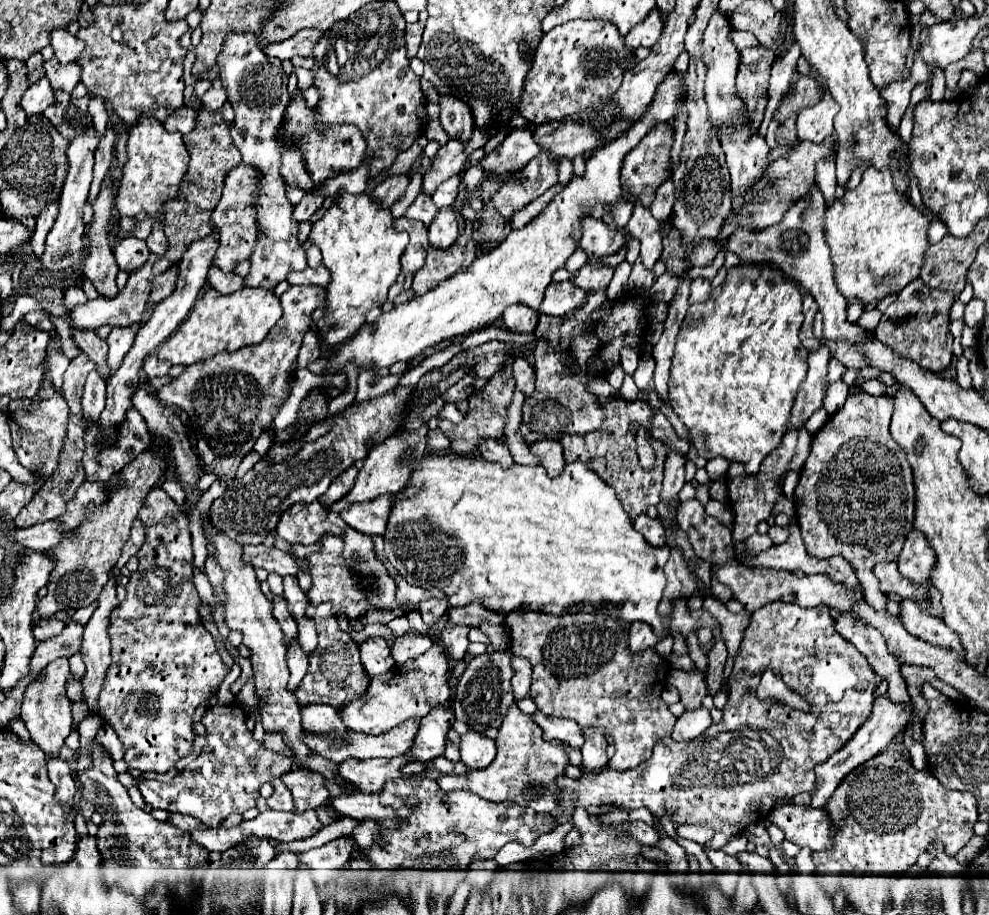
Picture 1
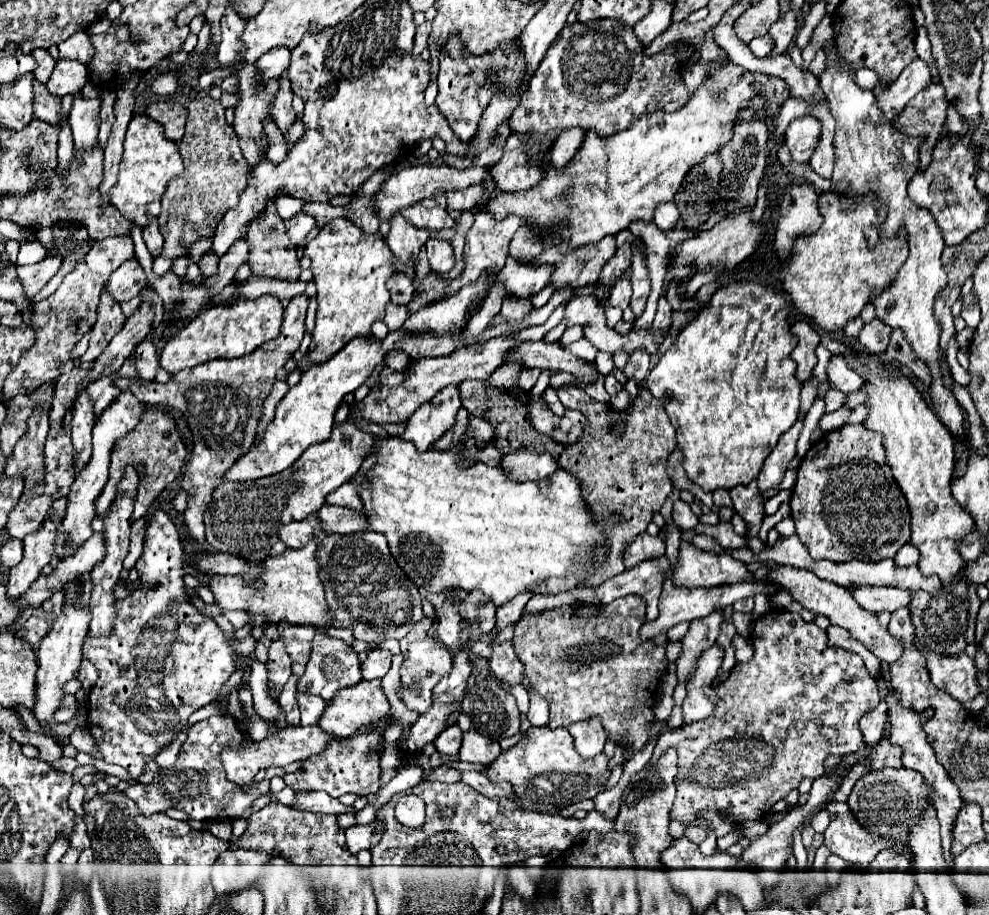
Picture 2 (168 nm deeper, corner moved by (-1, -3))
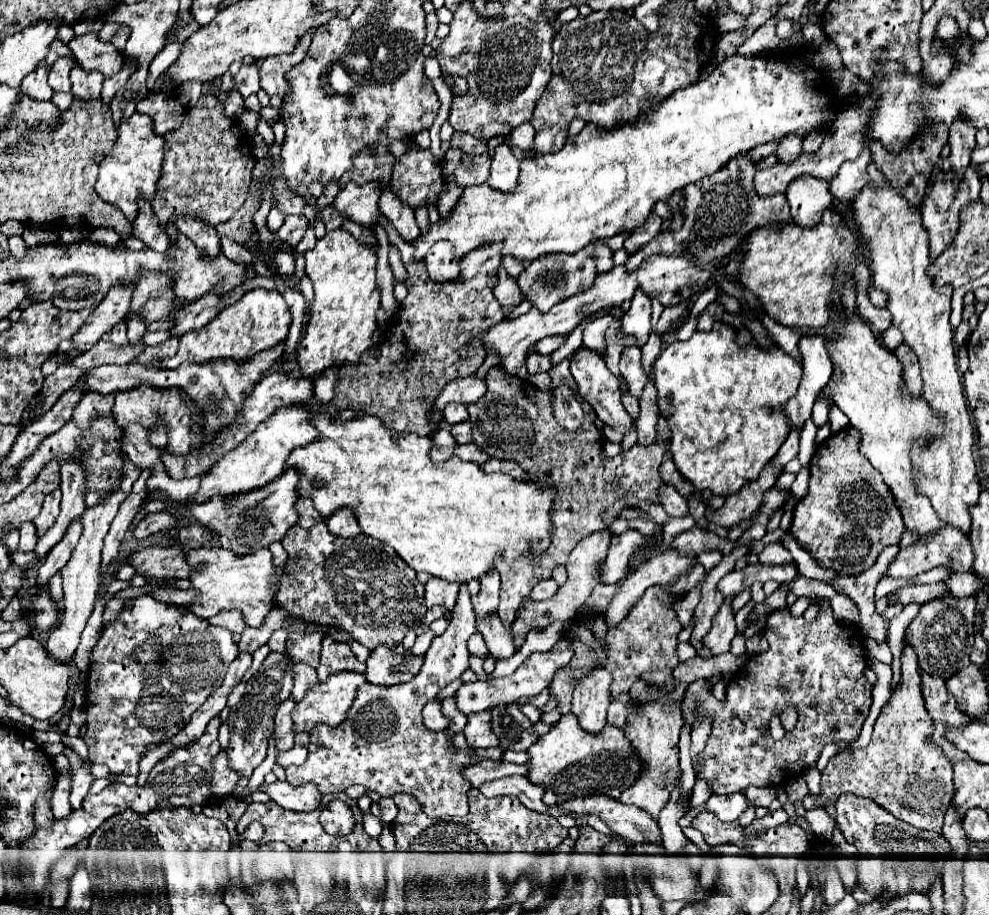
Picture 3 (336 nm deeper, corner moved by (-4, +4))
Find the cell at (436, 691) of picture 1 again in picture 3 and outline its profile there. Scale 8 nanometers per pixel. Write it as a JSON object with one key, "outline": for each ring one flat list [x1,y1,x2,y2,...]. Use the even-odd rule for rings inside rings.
{"outline":[[342,671,342,673,334,673,330,675,324,683,312,685,310,691,306,691,306,699,296,701,294,707,294,731,296,733,310,733,314,729,316,723,326,723,330,727,340,725,346,719,346,711,350,709,354,697,356,697,356,689,358,685,362,685,366,681,364,675,360,673,350,673,350,671]]}

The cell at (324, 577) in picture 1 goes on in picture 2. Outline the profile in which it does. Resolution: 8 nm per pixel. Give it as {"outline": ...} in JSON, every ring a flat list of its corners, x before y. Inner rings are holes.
{"outline":[[311,540,299,550,285,550,285,554,263,560,265,572,259,576,265,582,265,588,259,592,253,588,253,582,245,582,241,576,215,576,209,580,209,588,215,594,215,600,225,610,247,610,251,614,265,614,267,622,287,620,291,624,311,624,333,628,331,608,323,596,323,584,319,580,319,562,317,562,317,544]]}

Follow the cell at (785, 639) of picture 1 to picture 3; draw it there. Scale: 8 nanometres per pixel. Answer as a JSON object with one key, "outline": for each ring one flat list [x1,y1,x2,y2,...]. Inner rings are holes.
{"outline":[[820,599,820,613,814,621,806,621,804,617,792,617,788,609,772,611,766,619,764,637,770,643,770,649,762,655,752,655,748,663,732,677,732,683,726,689,724,703,716,701,714,695,706,691,706,681,702,679,694,681,684,697,684,719,688,725,704,715,714,715,712,735,708,739,706,751,702,753,702,769,698,777,702,777,710,785,712,793,718,795,744,791,748,785,780,785,786,779,802,775,812,763,818,761,824,745,832,741,856,741,872,705,872,685,864,677,864,669,868,667,864,637,858,625,844,625,834,619,830,601],[696,705,700,707,698,713,694,713],[786,705,798,707,798,725,792,733,786,733,782,741,774,741,766,733,764,725,775,713,785,711]]}

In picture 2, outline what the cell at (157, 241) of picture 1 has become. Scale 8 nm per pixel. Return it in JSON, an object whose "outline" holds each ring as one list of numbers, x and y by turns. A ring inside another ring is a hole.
{"outline":[[153,218,153,220,149,222,149,226,143,228,143,240,145,240,145,244,147,244,147,248,149,248,149,252,151,252,153,256,159,256,159,254,161,254,163,236,161,236,161,232,159,232,157,218]]}

